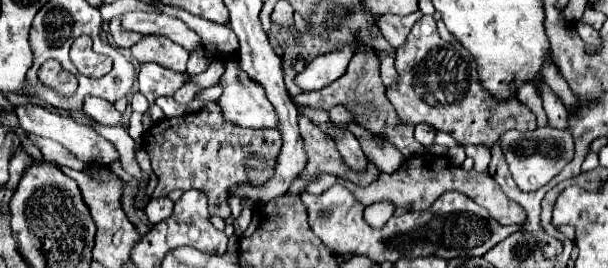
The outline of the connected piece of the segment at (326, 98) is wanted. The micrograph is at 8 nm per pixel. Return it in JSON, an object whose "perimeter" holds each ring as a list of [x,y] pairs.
{"perimeter":[[[373,52],[365,54],[355,54],[349,62],[347,72],[337,78],[333,84],[327,88],[321,88],[317,92],[303,92],[293,96],[293,102],[301,108],[311,108],[311,110],[331,110],[337,104],[343,104],[351,108],[351,113],[357,123],[372,133],[383,133],[386,139],[401,150],[405,158],[415,156],[415,154],[425,154],[425,148],[413,138],[413,128],[409,125],[402,124],[397,116],[395,108],[387,102],[385,96],[385,86],[381,84],[381,78],[377,76],[377,60],[373,60]]]}

